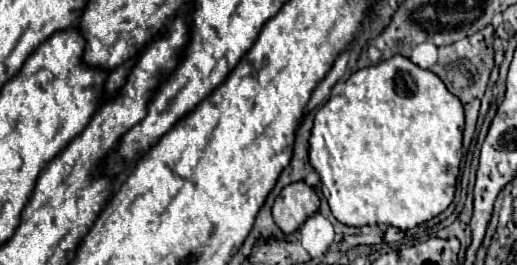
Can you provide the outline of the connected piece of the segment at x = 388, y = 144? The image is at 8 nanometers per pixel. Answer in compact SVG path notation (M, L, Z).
M393 55L387 61L381 61L381 63L375 63L371 67L355 71L345 81L343 95L329 97L329 101L323 107L319 107L319 111L315 113L315 121L313 121L313 129L311 129L311 137L309 137L309 163L313 165L313 169L321 177L323 195L329 201L333 217L339 223L349 225L349 227L393 225L397 229L411 229L415 225L421 225L421 223L425 223L425 221L429 221L433 217L437 217L441 211L445 211L449 207L449 203L453 201L453 195L455 195L457 175L460 175L460 165L463 158L462 138L464 125L465 117L461 101L453 93L447 91L445 83L433 71L417 67L415 63L411 63L403 55Z

